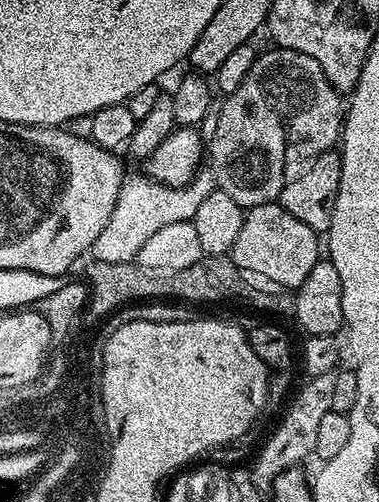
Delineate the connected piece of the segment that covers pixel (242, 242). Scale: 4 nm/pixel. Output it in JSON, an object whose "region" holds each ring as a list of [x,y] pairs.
{"region":[[[281,202],[256,205],[246,211],[244,225],[240,225],[240,234],[236,236],[236,245],[232,245],[229,258],[233,259],[239,271],[249,273],[251,276],[259,275],[270,283],[275,283],[275,288],[297,289],[312,273],[312,265],[316,265],[320,258],[318,252],[319,236],[304,221],[296,221],[292,213],[282,207]]]}

